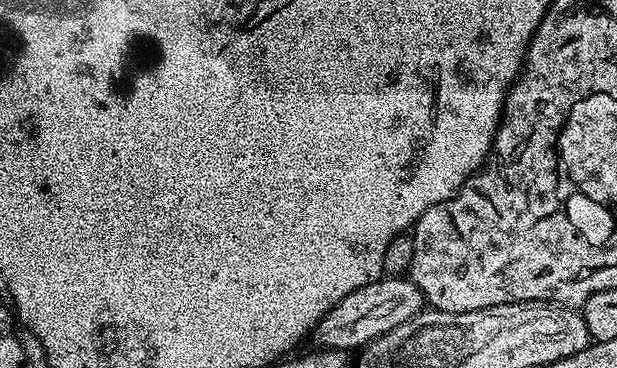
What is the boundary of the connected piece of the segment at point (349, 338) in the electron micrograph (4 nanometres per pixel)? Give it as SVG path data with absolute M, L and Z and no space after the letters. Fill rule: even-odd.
M407 276L379 277L374 283L366 283L366 287L358 287L358 291L350 291L346 299L342 299L316 325L314 338L316 345L322 349L342 349L353 351L361 345L367 347L386 331L394 331L406 319L410 319L425 308L426 302L422 291Z

